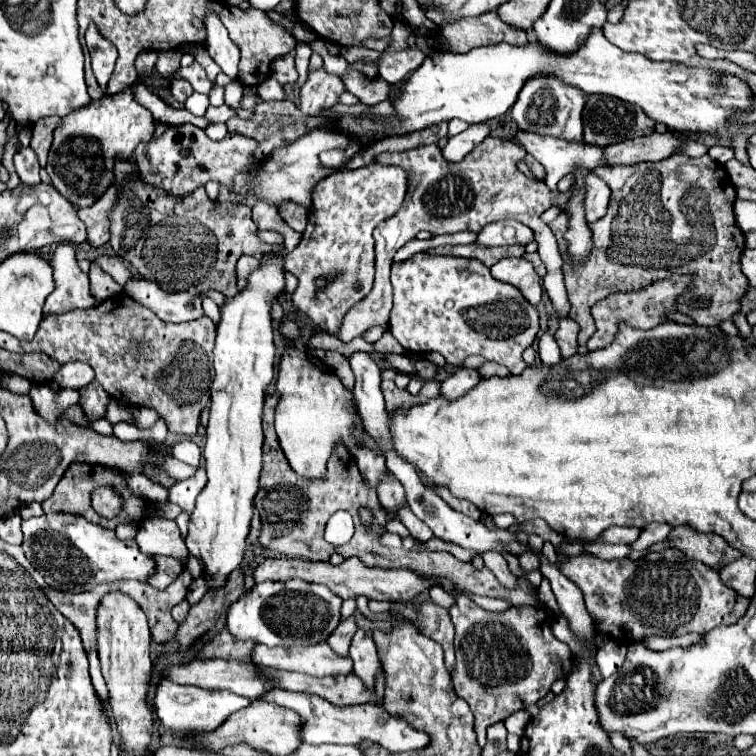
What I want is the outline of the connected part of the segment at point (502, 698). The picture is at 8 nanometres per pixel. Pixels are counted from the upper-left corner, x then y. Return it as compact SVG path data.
M459 605L459 611L449 611L451 621L455 621L455 653L457 667L453 671L455 693L465 699L475 715L475 733L479 747L487 743L487 727L505 721L513 711L525 709L531 703L537 703L551 691L551 685L565 677L573 667L573 655L569 645L559 641L551 631L551 621L547 621L547 609L543 605L535 607L511 607L505 613L489 613L479 609L477 605Z

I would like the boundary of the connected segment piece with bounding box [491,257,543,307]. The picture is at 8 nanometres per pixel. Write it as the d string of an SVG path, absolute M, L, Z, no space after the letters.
M503 259L491 267L491 275L499 281L505 281L513 287L517 287L523 297L537 307L543 297L543 287L541 287L541 277L535 273L533 265L527 259Z

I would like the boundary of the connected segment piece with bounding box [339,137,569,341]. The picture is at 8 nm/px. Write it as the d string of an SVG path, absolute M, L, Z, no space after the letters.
M487 137L479 147L475 147L461 163L447 163L437 149L439 145L423 145L419 149L403 151L403 153L381 153L375 161L383 165L399 165L405 171L409 169L409 189L399 213L375 229L375 285L371 293L357 303L343 319L339 339L351 341L353 337L363 335L373 325L387 327L393 287L389 281L389 273L393 265L393 255L397 249L413 239L421 229L431 231L433 235L445 233L459 233L459 231L473 231L479 233L487 223L501 221L501 219L517 219L519 223L531 227L535 231L535 239L539 243L541 261L547 267L547 275L543 277L543 287L553 301L553 307L567 317L569 303L567 303L567 289L563 283L563 257L559 255L557 241L549 227L541 221L541 215L557 203L557 197L547 189L543 181L535 181L523 175L517 169L517 163L523 161L525 151L521 145L497 137Z

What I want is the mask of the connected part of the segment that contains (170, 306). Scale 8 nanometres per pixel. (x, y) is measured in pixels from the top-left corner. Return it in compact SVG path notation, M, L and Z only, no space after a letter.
M131 277L129 283L123 287L123 291L137 303L151 309L163 321L183 323L183 321L191 321L203 315L199 295L191 295L185 291L167 293L159 289L157 283L143 277Z

